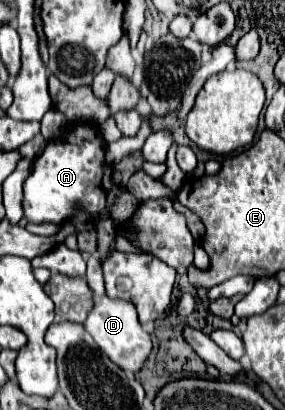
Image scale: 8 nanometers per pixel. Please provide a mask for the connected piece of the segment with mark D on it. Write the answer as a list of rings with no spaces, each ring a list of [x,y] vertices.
[[[108,295],[94,297],[94,307],[84,321],[84,329],[116,365],[130,373],[138,373],[152,351],[152,339],[146,331],[142,331],[134,303],[128,303],[124,299],[108,299]]]

